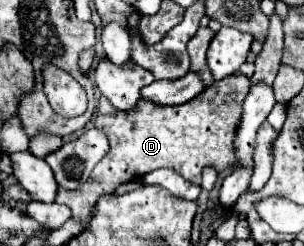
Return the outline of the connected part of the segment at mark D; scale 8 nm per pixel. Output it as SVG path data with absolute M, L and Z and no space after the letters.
M233 74L233 76L227 76L225 80L213 82L207 90L203 90L195 100L191 100L187 104L161 106L161 104L149 102L149 100L141 100L137 104L137 108L129 110L129 112L117 110L111 102L107 102L101 96L99 106L97 106L97 116L95 116L95 128L109 136L111 152L95 166L91 178L81 188L77 188L77 190L59 188L57 202L67 204L73 210L73 218L85 220L89 216L89 210L97 202L97 198L101 198L103 194L113 194L119 184L139 180L139 178L143 178L143 174L147 174L151 170L173 168L191 184L201 184L201 172L207 166L215 168L217 172L227 170L229 166L233 166L233 134L237 132L237 122L241 122L241 106L243 106L247 90L249 90L249 78L243 74Z

